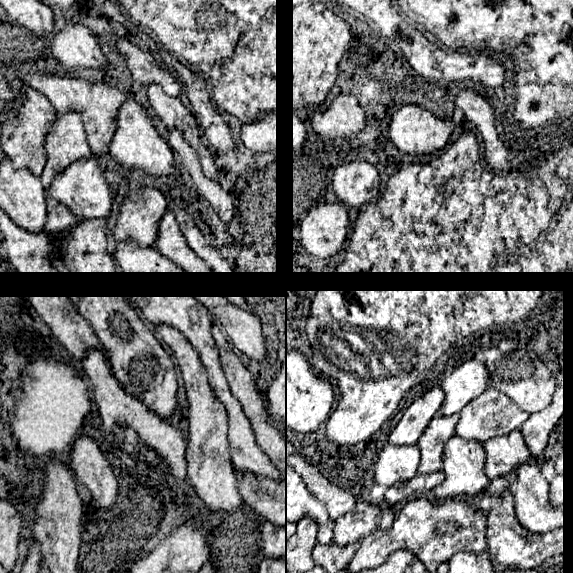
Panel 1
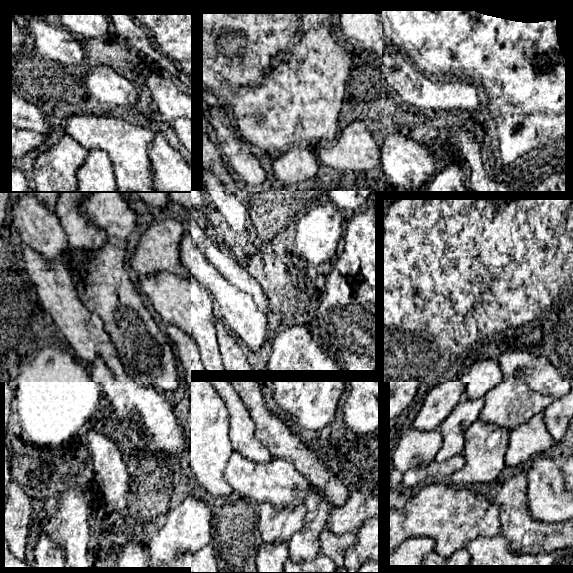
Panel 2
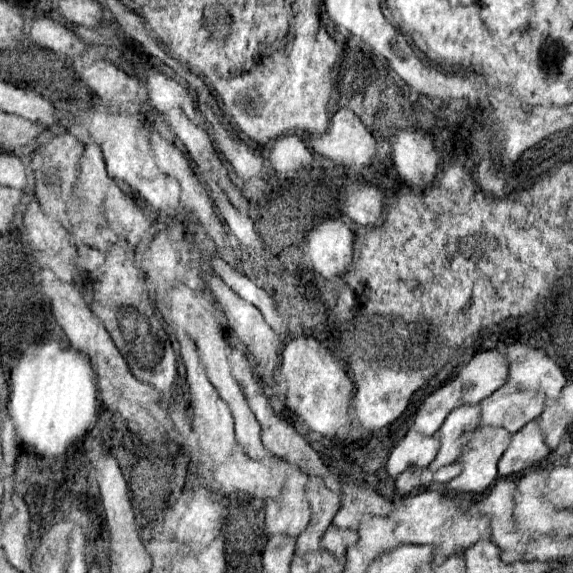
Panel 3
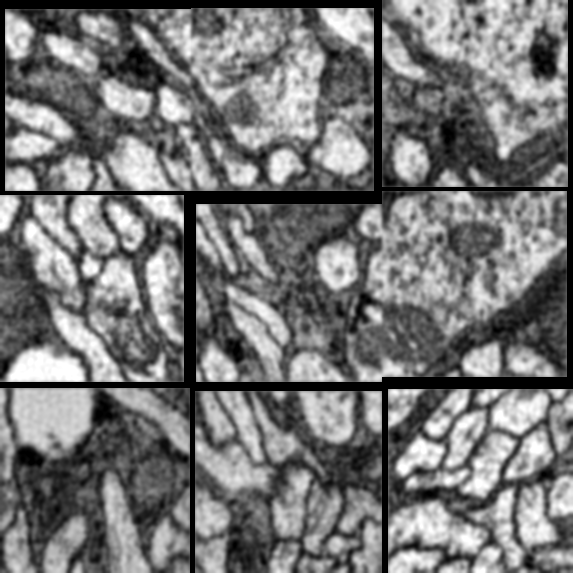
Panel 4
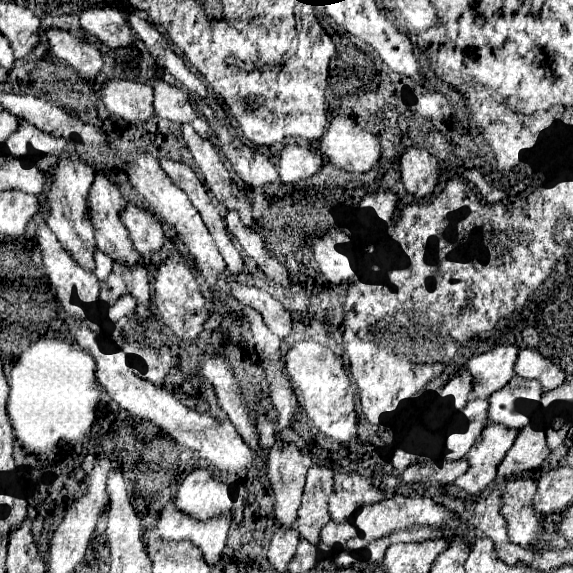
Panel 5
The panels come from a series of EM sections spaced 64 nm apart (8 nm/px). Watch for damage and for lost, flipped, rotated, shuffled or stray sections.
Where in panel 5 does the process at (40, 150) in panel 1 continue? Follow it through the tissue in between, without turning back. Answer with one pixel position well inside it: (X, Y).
(68, 202)

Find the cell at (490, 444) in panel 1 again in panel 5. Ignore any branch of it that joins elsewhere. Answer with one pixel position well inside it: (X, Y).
(529, 451)

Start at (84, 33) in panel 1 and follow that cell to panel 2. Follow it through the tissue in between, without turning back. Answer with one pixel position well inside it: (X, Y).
(104, 84)

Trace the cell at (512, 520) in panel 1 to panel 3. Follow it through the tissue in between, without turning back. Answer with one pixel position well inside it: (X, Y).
(498, 508)

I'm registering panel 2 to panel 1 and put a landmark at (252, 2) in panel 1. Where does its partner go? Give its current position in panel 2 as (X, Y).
(274, 31)

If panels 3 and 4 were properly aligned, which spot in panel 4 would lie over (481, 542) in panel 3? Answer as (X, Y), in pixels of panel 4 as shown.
(486, 548)

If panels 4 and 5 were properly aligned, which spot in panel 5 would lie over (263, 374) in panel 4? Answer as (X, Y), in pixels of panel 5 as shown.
(259, 361)

